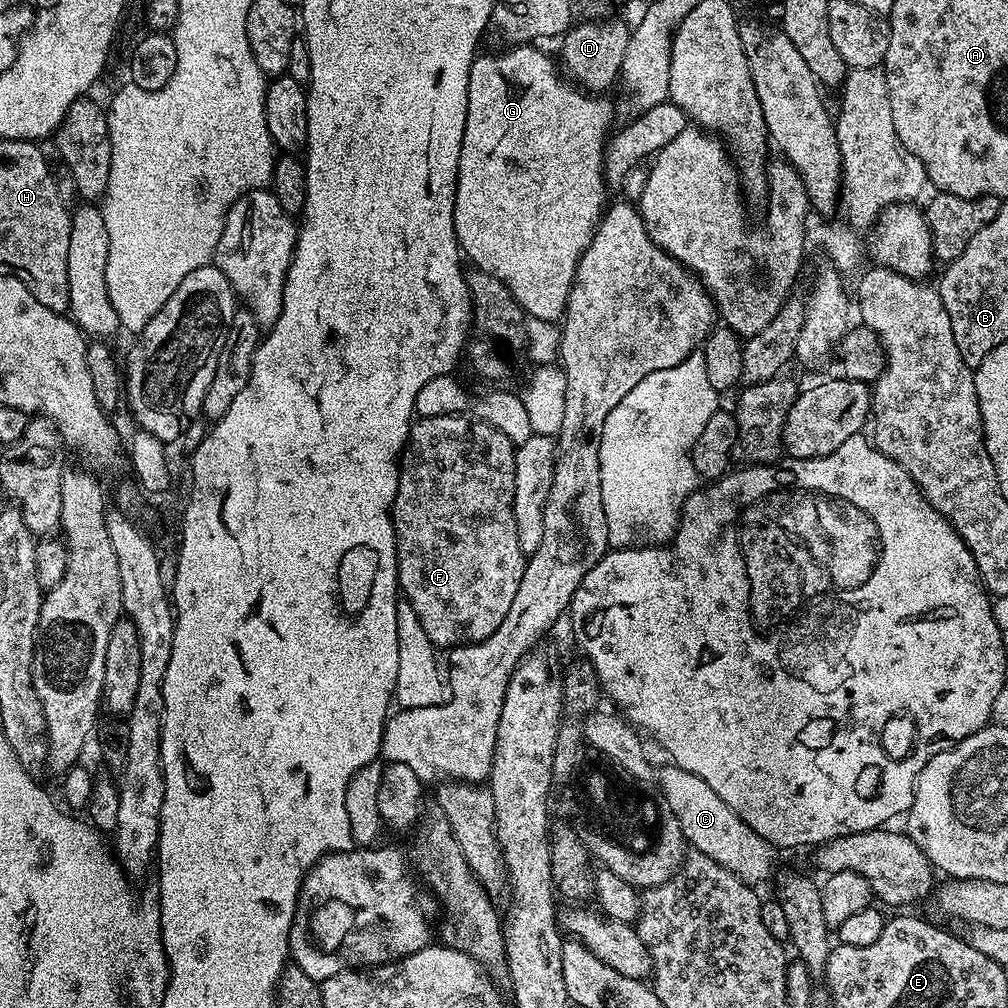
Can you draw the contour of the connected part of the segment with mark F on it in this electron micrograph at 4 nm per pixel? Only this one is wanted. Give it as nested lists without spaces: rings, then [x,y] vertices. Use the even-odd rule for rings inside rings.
[[[468,414],[458,416],[422,416],[409,427],[408,440],[400,453],[400,481],[396,497],[392,503],[392,525],[396,535],[396,583],[405,600],[414,608],[418,621],[426,636],[437,649],[448,650],[461,642],[485,640],[498,626],[502,626],[502,618],[510,610],[514,602],[514,594],[518,594],[518,582],[522,582],[522,574],[526,563],[526,554],[518,542],[518,526],[514,518],[514,462],[517,445],[513,444],[502,430],[490,426],[486,422],[473,418]]]

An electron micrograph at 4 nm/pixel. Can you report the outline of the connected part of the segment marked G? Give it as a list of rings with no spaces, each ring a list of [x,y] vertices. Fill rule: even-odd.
[[[532,44],[508,46],[505,52],[497,56],[477,55],[470,66],[470,82],[468,83],[468,109],[466,110],[466,130],[462,134],[462,150],[458,158],[458,174],[456,175],[456,205],[454,206],[454,230],[456,240],[460,243],[460,251],[465,257],[473,260],[475,267],[481,272],[498,278],[508,288],[508,293],[515,298],[521,309],[533,320],[556,322],[564,315],[564,307],[576,277],[576,267],[580,264],[582,254],[590,246],[592,236],[600,225],[600,217],[606,211],[604,204],[604,146],[608,143],[613,131],[612,104],[604,94],[593,94],[577,86],[567,75],[562,74],[557,61],[552,60]]]

